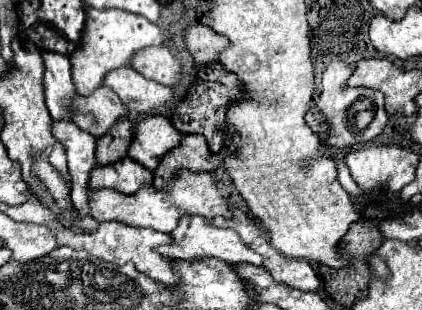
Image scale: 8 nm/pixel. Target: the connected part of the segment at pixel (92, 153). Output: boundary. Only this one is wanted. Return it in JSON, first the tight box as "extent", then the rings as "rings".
{"extent":[52,121,96,217],"rings":[[[54,121],[52,123],[52,133],[54,137],[58,137],[58,141],[64,145],[66,149],[66,157],[68,157],[68,173],[72,177],[72,201],[76,211],[80,213],[80,217],[88,215],[88,179],[90,179],[90,169],[96,165],[96,137],[78,129],[72,121]]]}

